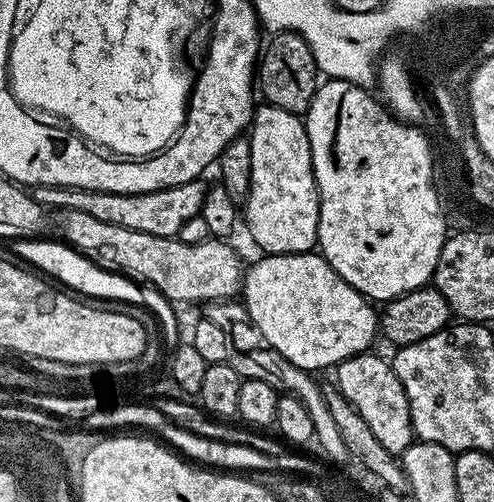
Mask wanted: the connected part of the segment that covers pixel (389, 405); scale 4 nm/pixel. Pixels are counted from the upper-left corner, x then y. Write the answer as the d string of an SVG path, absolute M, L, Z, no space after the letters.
M362 354L347 358L342 364L336 365L336 391L347 398L354 410L371 426L371 434L383 442L383 446L391 453L400 454L407 446L415 443L411 410L407 402L407 394L403 390L403 382L395 374L392 363L381 356Z

